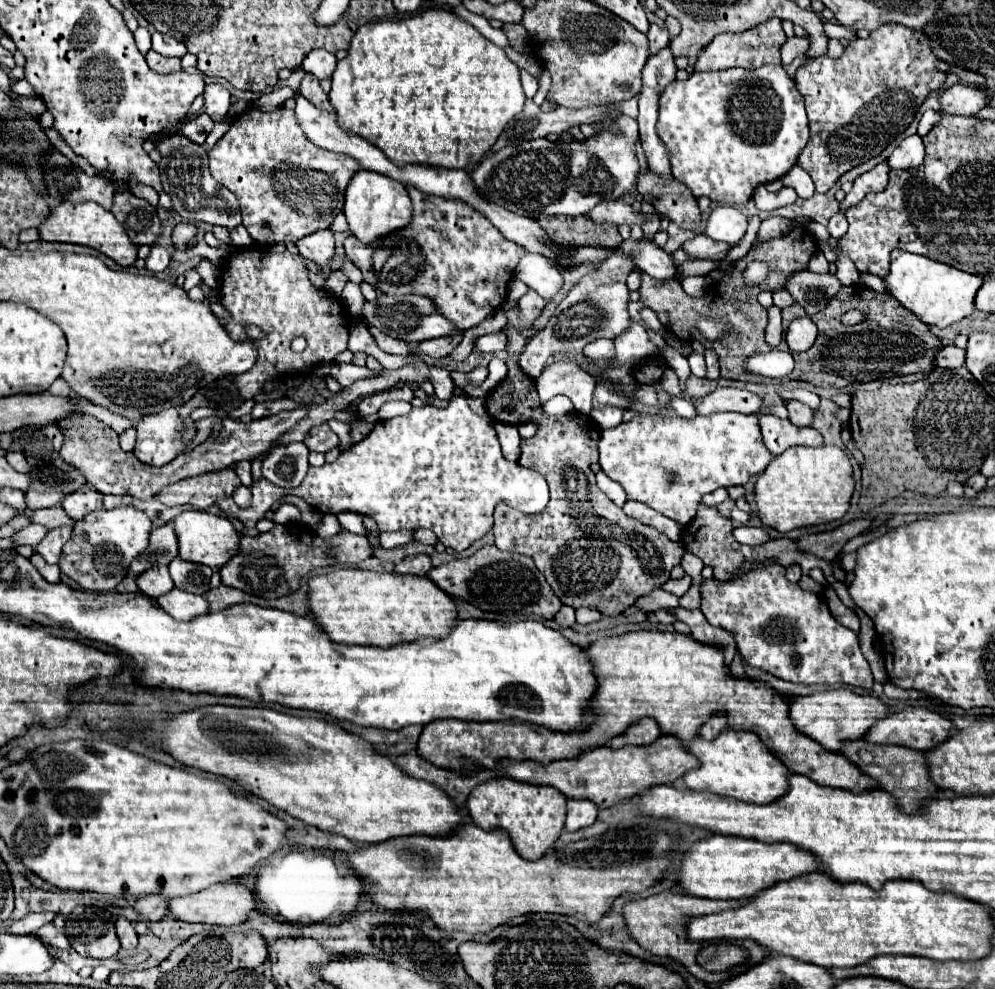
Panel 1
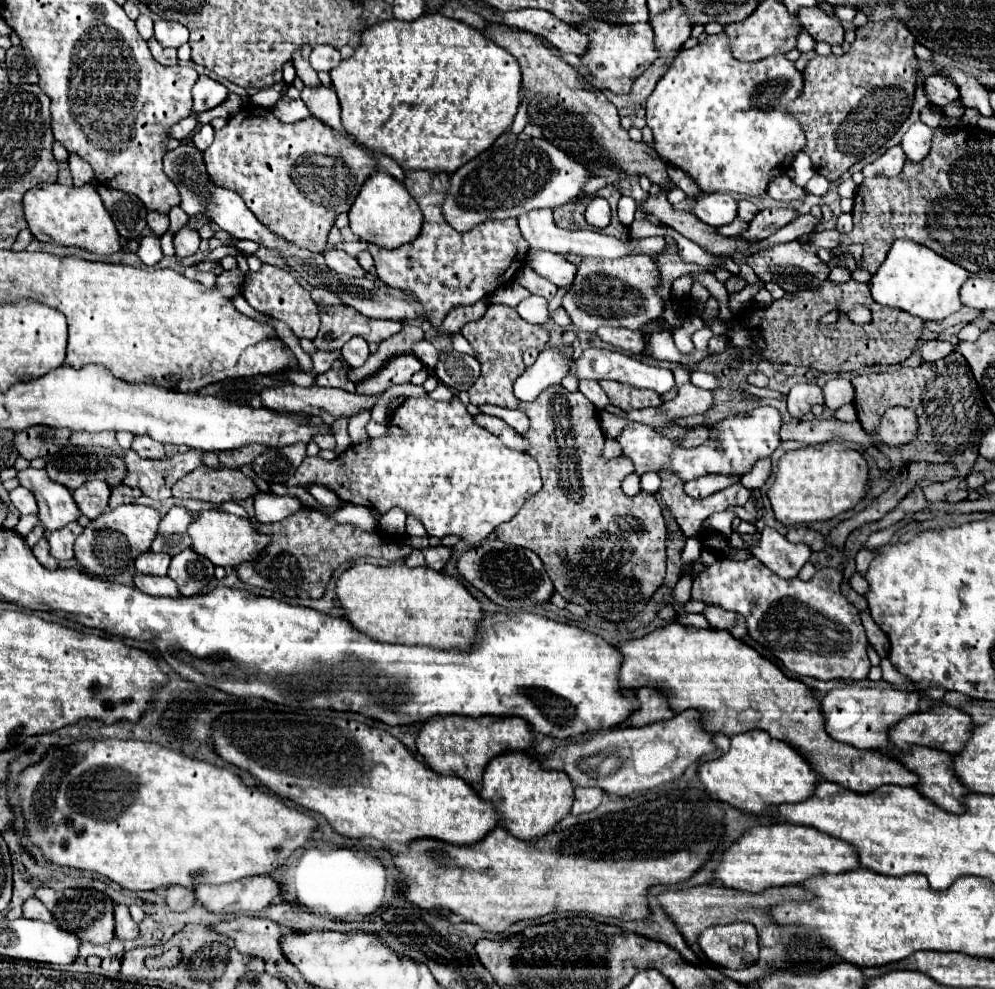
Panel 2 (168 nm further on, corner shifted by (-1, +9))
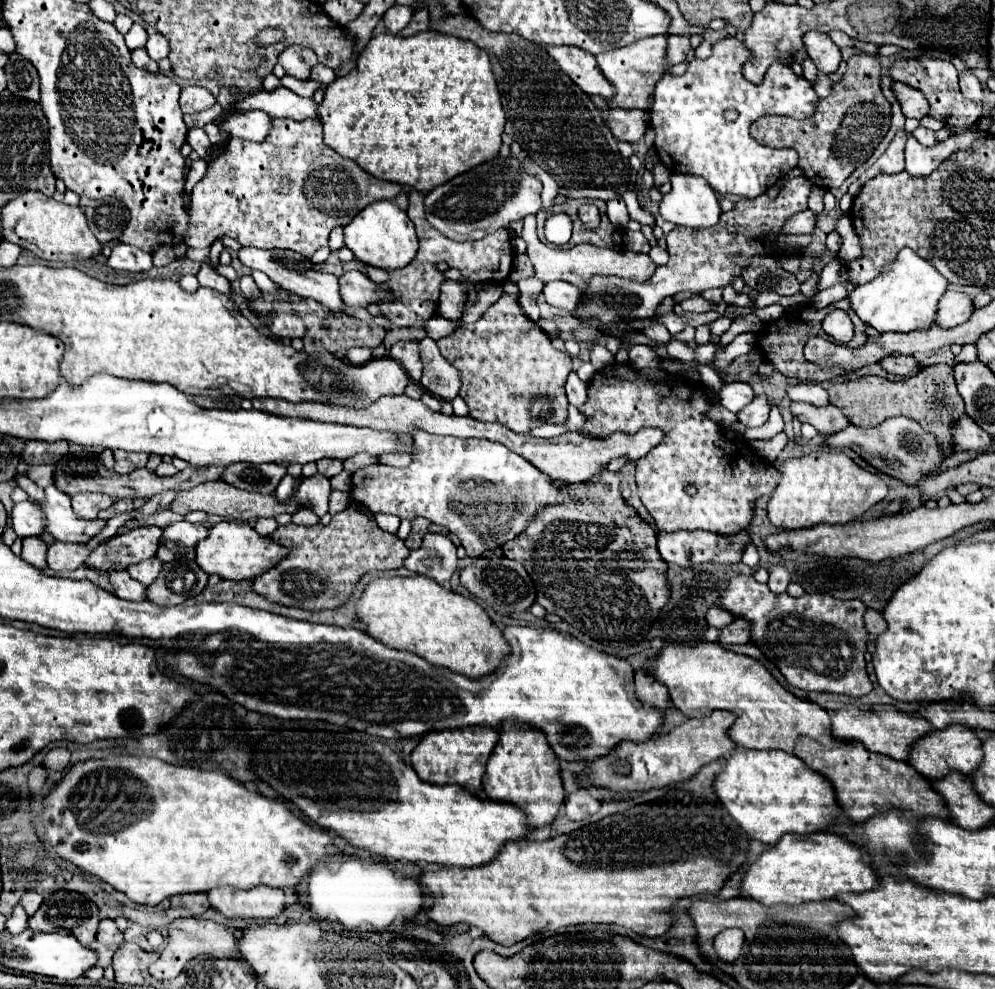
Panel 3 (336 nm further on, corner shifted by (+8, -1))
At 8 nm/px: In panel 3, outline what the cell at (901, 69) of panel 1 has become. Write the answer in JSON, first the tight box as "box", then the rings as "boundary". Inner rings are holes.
{"box":[750,54,892,190],"boundary":[[[854,54],[838,82],[832,82],[832,92],[820,98],[816,112],[808,120],[790,116],[762,116],[750,126],[750,134],[770,148],[794,148],[800,156],[804,176],[824,190],[840,188],[842,182],[862,166],[890,128],[892,104],[884,98],[880,86],[880,60],[872,54]]]}

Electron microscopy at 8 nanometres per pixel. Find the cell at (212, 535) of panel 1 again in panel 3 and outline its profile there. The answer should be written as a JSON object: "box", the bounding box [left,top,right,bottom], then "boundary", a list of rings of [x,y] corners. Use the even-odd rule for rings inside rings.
{"box":[196,522,286,580],"boundary":[[[218,522],[208,530],[208,536],[196,544],[196,562],[208,574],[218,574],[228,580],[252,580],[270,570],[278,558],[286,556],[286,548],[274,544],[270,538],[256,534],[246,522]]]}

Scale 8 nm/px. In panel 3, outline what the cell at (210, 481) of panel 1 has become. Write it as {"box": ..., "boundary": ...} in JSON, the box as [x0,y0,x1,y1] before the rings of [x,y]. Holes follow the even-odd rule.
{"box":[170,480,300,522],"boundary":[[[216,480],[216,482],[204,482],[204,484],[198,484],[190,490],[182,490],[182,492],[176,492],[176,498],[174,502],[170,504],[172,512],[178,512],[178,514],[188,514],[192,510],[204,510],[208,514],[216,514],[216,516],[224,516],[224,518],[230,518],[230,520],[240,520],[240,522],[246,522],[250,518],[268,518],[268,516],[276,516],[280,512],[288,512],[288,514],[294,514],[300,510],[300,506],[296,504],[294,498],[286,500],[286,502],[278,502],[276,496],[264,496],[264,494],[258,494],[258,492],[246,492],[246,490],[238,490],[234,486],[230,486],[228,482],[224,480]]]}

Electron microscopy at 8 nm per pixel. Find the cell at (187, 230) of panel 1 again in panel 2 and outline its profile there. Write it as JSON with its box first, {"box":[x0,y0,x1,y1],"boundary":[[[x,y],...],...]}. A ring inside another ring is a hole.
{"box":[173,228,201,256],"boundary":[[[181,228],[177,234],[175,234],[175,238],[173,238],[173,244],[175,244],[175,254],[177,256],[191,256],[191,254],[195,254],[197,250],[199,250],[199,242],[201,242],[201,238],[199,238],[199,234],[195,232],[195,230],[191,230],[191,228]]]}

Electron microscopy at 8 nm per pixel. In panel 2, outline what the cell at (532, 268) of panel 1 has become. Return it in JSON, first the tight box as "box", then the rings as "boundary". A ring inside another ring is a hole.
{"box":[531,250,577,288],"boundary":[[[543,250],[531,252],[531,268],[537,274],[549,278],[559,288],[567,288],[573,282],[575,274],[577,274],[577,266],[575,264],[567,262],[559,254],[551,254],[551,252],[543,252]]]}

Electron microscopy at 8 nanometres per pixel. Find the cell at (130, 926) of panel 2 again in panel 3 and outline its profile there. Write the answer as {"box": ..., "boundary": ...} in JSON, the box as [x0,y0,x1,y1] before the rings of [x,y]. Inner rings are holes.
{"box":[96,918,124,946],"boundary":[[[104,918],[104,920],[100,920],[96,940],[102,944],[108,944],[108,946],[120,946],[124,942],[124,934],[118,930],[118,926],[112,918]]]}

